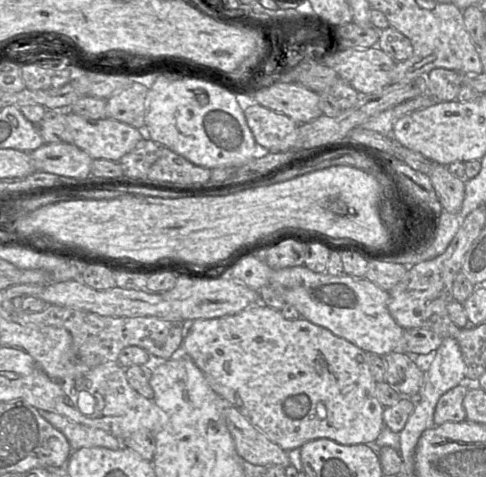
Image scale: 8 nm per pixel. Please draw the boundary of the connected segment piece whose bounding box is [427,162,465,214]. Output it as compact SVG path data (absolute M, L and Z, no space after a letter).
M434 162L427 175L443 209L452 214L458 213L465 197L464 179L453 176L447 166Z

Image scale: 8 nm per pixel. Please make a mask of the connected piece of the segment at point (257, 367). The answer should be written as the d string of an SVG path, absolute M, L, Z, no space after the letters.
M257 303L235 315L194 320L187 325L181 354L185 354L193 360L217 394L237 408L269 440L278 444L285 451L300 448L304 443L318 438L328 438L342 445L370 444L374 443L384 427L382 416L384 407L376 396L377 382L374 380L366 362L366 352L351 342L334 335L328 329L313 324L302 317L297 320L288 320L282 316L280 311Z

